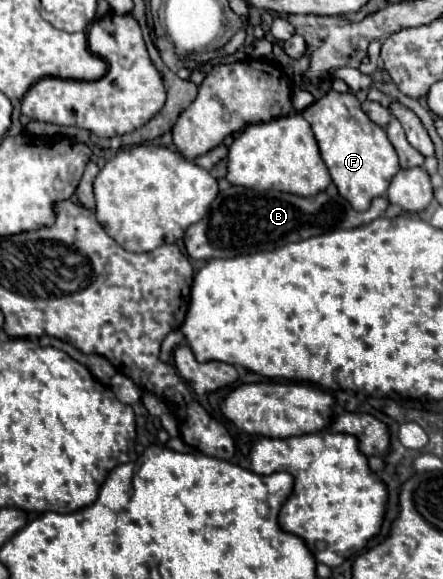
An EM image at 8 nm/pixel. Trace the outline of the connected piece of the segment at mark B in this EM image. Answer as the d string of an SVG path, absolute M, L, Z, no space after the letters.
M229 187L227 191L219 191L207 215L187 229L183 243L191 259L237 257L257 251L271 251L291 241L301 241L319 233L367 225L379 215L383 215L387 205L389 201L385 197L377 197L371 201L367 211L355 211L343 197L329 197L327 193L299 197L279 191L267 193L245 187Z

